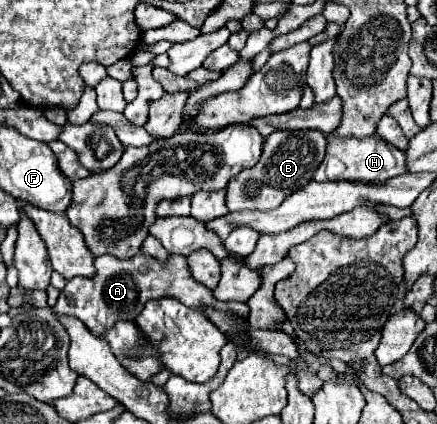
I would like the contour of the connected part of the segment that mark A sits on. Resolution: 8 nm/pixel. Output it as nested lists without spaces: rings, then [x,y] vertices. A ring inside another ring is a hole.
[[[138,253],[130,259],[118,259],[114,255],[100,255],[94,259],[96,275],[94,277],[74,277],[66,283],[66,287],[60,291],[58,303],[52,307],[54,313],[60,315],[72,315],[78,317],[94,335],[102,335],[102,331],[110,329],[116,321],[134,321],[144,305],[152,299],[160,297],[174,297],[180,299],[184,305],[200,307],[200,305],[212,305],[218,309],[230,309],[234,315],[244,317],[248,315],[246,303],[220,303],[214,299],[212,291],[208,287],[202,287],[202,283],[194,281],[184,255],[172,255],[168,263],[158,263],[156,259]]]

